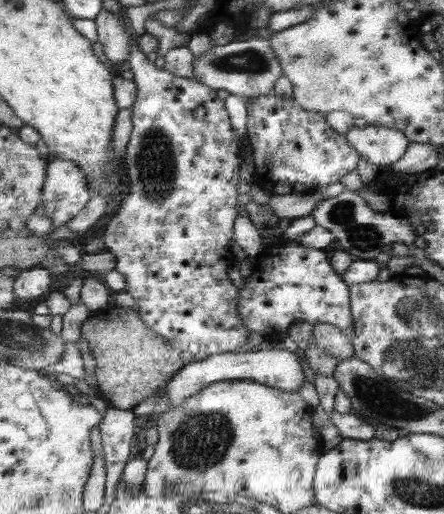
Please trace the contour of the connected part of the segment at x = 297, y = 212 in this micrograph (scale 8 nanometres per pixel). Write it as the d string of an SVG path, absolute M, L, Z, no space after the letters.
M310 193L300 195L280 194L276 196L278 198L272 198L267 204L264 204L264 207L274 211L276 217L280 217L281 220L288 218L291 221L311 215L312 211L316 209L316 204L320 200L326 199L319 195L310 195Z

